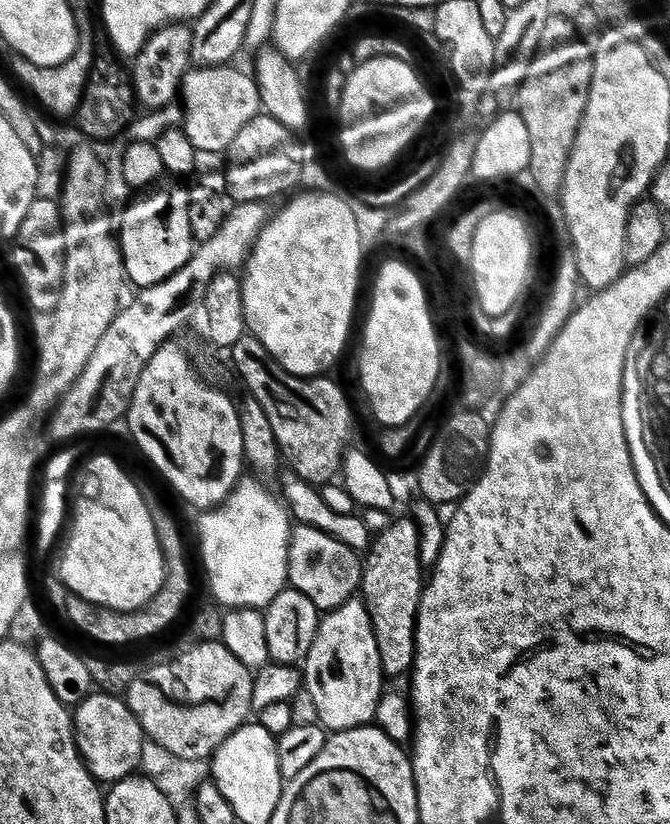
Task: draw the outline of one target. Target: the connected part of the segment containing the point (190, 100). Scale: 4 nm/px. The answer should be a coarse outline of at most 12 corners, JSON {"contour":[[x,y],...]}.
{"contour":[[188,72],[182,102],[196,150],[224,154],[261,115],[255,75]]}

